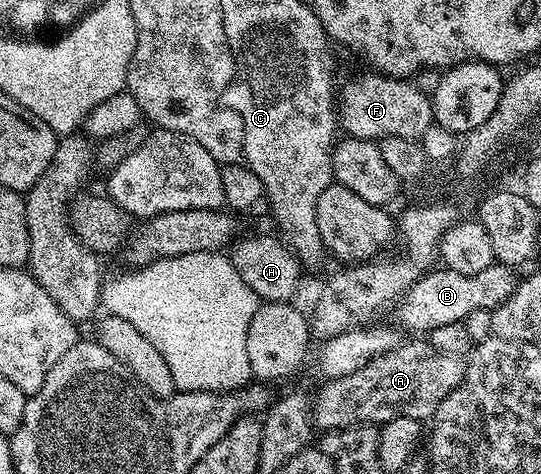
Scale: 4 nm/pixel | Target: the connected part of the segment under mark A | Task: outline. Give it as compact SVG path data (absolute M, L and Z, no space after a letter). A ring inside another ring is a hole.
M406 339L400 347L364 363L364 367L352 371L352 375L326 381L323 389L313 394L312 421L322 431L349 425L381 427L387 421L401 417L426 423L433 418L436 407L452 395L465 374L463 358L436 351L429 340Z

